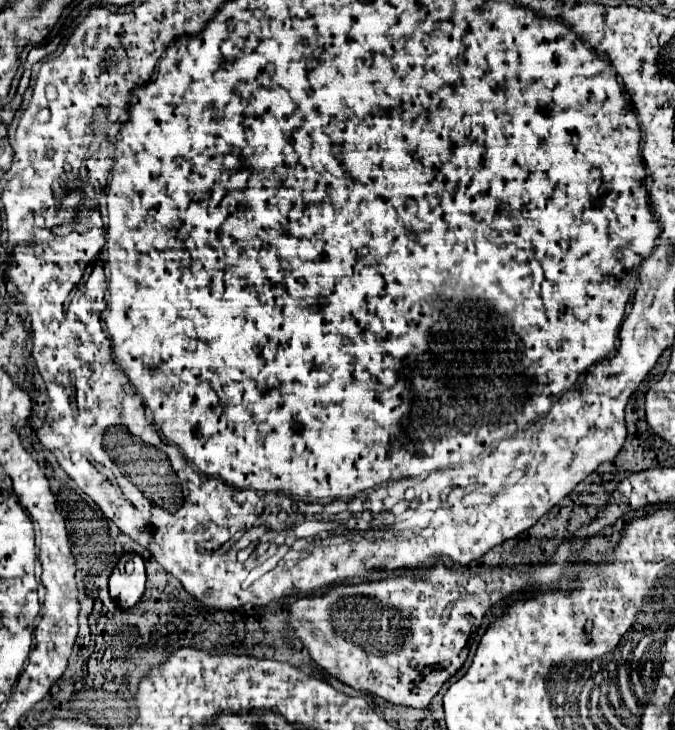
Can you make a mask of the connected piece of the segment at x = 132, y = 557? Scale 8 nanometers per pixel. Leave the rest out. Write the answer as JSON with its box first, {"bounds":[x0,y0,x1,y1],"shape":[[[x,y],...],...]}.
{"bounds":[110,554,146,608],"shape":[[[124,554],[110,576],[110,596],[118,608],[134,608],[144,594],[146,572],[144,560],[136,554]]]}

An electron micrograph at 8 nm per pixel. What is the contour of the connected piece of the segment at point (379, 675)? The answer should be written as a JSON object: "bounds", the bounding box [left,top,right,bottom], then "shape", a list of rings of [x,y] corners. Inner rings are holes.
{"bounds":[288,564,516,708],"shape":[[[436,564],[428,574],[422,576],[396,576],[378,582],[360,582],[350,586],[336,586],[322,596],[314,598],[300,598],[288,606],[290,610],[290,624],[296,636],[304,642],[310,650],[314,662],[322,666],[328,674],[336,676],[340,682],[352,686],[354,690],[376,694],[392,704],[412,706],[412,708],[426,708],[432,700],[432,694],[444,686],[464,664],[468,656],[468,642],[470,636],[480,628],[484,614],[492,608],[494,596],[488,592],[500,590],[516,590],[516,572],[512,570],[486,570],[480,574],[460,574],[448,570],[444,564]],[[384,612],[392,616],[402,616],[400,622],[410,622],[406,628],[402,644],[396,648],[396,642],[388,642],[384,630],[382,642],[382,622],[380,616]]]}

